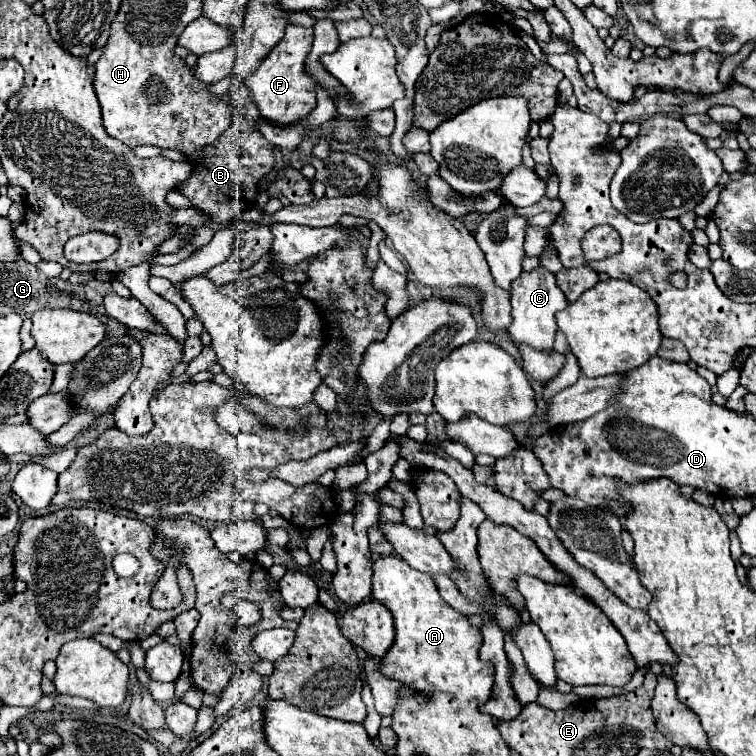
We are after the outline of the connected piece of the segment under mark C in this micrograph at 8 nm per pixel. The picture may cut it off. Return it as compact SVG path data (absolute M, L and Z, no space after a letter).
M543 266L531 272L521 272L521 276L511 286L511 306L513 306L513 312L511 312L513 324L509 326L509 340L515 346L529 344L537 350L551 350L555 330L557 330L555 314L569 306L565 300L565 294L561 294L561 288L557 286L555 276Z

